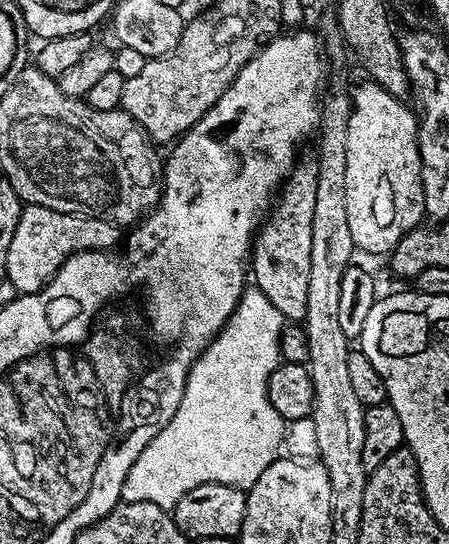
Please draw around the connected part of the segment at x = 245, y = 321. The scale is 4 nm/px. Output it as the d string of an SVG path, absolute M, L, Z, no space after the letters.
M245 289L240 303L228 318L228 323L220 329L220 333L212 339L198 356L198 360L188 369L186 388L182 392L182 404L178 404L178 412L142 448L142 456L134 460L126 480L122 484L121 502L149 501L160 508L171 512L194 488L207 482L217 482L232 486L236 482L249 482L252 486L270 468L270 464L281 457L285 445L286 423L284 418L270 404L268 399L268 381L272 373L280 367L280 333L284 331L286 320L278 308L270 302L261 290Z

